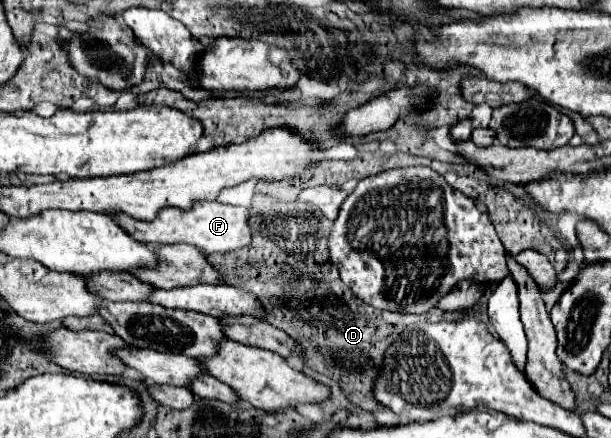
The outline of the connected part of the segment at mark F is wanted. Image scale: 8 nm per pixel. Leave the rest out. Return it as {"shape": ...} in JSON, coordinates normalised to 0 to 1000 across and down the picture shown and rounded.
{"shape":[[[321,459],[321,468],[308,482],[301,477],[262,477],[252,505],[223,505],[203,486],[183,491],[183,500],[223,550],[229,555],[308,555],[324,564],[331,578],[354,578],[354,573],[380,573],[406,559],[409,550],[409,514],[406,514],[406,477],[367,468],[360,459]]]}

